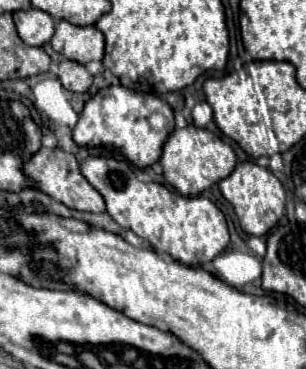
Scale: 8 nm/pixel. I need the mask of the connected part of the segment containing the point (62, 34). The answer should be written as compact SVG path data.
M60 19L50 45L66 59L74 59L82 65L88 61L100 61L104 57L104 35L94 25L80 27Z

